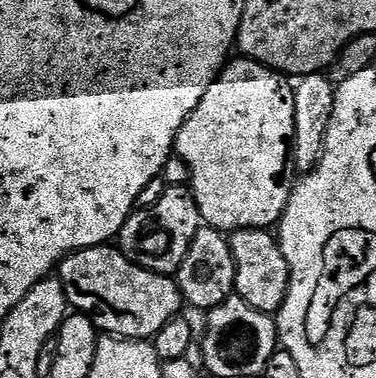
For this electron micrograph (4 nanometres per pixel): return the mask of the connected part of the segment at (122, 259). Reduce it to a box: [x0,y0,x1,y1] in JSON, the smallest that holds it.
[59,244,183,339]

